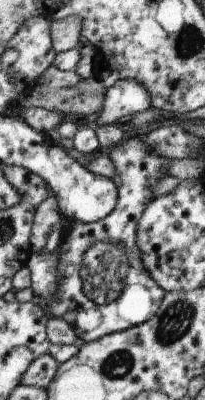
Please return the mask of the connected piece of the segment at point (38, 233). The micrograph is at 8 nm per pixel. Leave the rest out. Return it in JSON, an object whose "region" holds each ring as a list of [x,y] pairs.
{"region":[[[50,194],[36,208],[31,224],[29,243],[32,253],[39,253],[46,244],[46,238],[50,230],[58,224],[62,214],[58,210],[58,202],[54,195]]]}

